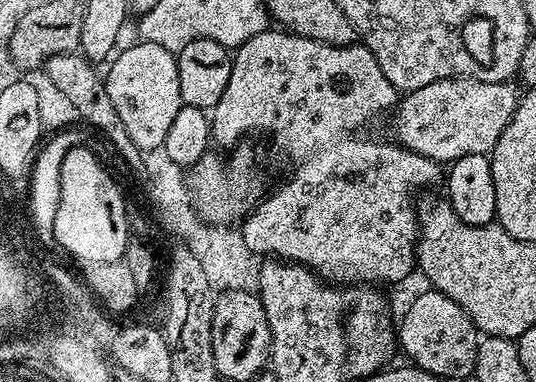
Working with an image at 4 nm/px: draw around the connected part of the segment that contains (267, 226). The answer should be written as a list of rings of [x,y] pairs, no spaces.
[[[267,28],[265,33],[248,39],[248,43],[238,46],[233,50],[230,62],[230,74],[228,75],[228,87],[224,87],[224,95],[220,95],[220,103],[212,110],[210,117],[210,136],[213,144],[230,145],[239,144],[249,133],[271,133],[274,136],[274,145],[294,164],[294,170],[290,173],[290,181],[286,181],[274,194],[263,196],[250,216],[245,218],[240,225],[240,234],[248,248],[257,255],[265,255],[270,259],[281,259],[296,265],[304,265],[313,269],[319,277],[330,283],[378,283],[374,281],[402,281],[410,272],[416,269],[416,246],[420,236],[418,228],[418,214],[416,212],[416,195],[421,194],[429,185],[434,185],[443,180],[444,169],[441,164],[428,159],[411,149],[403,149],[397,143],[389,145],[386,141],[373,141],[365,137],[361,129],[373,119],[377,113],[385,109],[393,110],[399,104],[400,93],[392,83],[380,71],[380,63],[376,63],[376,55],[361,43],[345,45],[344,47],[332,47],[328,43],[313,41],[307,37],[300,37],[289,31],[279,31],[277,28]]]

